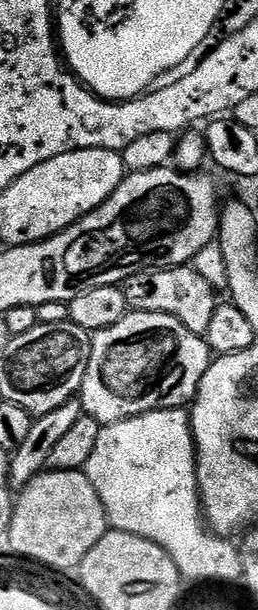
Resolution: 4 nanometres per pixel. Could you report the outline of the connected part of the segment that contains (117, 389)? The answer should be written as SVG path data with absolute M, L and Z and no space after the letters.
M128 312L119 322L112 324L112 328L104 328L91 337L88 372L84 372L80 391L85 417L109 424L153 410L185 407L198 395L200 380L204 380L204 372L208 372L211 361L212 351L205 337L188 332L180 320L156 312Z

